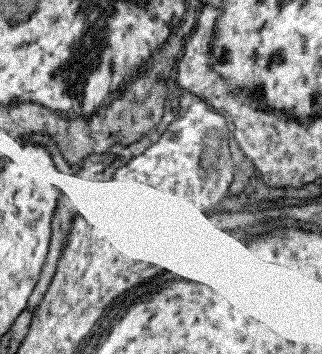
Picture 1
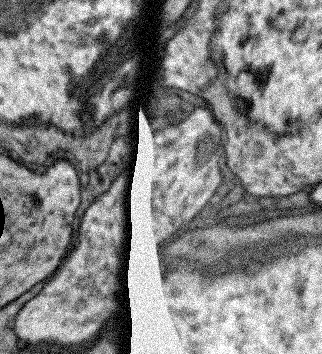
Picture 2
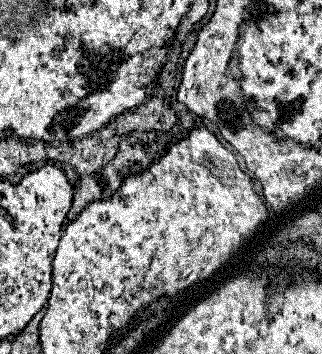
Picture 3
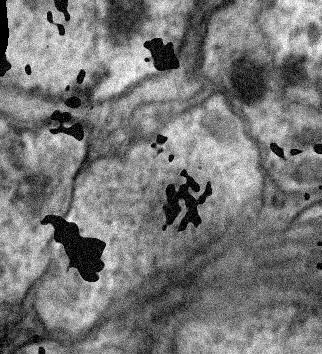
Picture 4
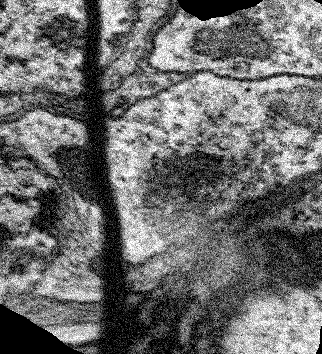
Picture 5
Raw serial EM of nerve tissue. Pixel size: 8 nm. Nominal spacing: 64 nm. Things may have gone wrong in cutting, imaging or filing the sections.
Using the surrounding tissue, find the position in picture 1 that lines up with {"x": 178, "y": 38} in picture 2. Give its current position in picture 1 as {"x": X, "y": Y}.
{"x": 194, "y": 39}

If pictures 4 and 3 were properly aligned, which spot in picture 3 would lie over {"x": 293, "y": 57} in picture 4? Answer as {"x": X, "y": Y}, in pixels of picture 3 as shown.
{"x": 289, "y": 94}

